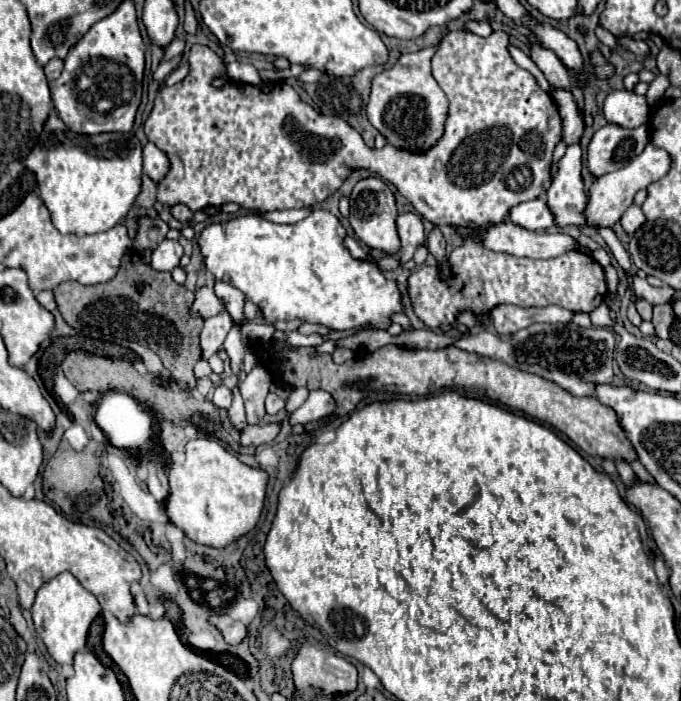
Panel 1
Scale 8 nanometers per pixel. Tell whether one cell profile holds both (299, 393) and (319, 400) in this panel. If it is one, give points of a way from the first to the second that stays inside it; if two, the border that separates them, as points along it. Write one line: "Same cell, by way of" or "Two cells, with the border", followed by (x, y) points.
Two cells, with the border (289, 414), (292, 414), (294, 411), (296, 411), (296, 409), (299, 409), (306, 402), (306, 399), (308, 399), (309, 397), (310, 390)

